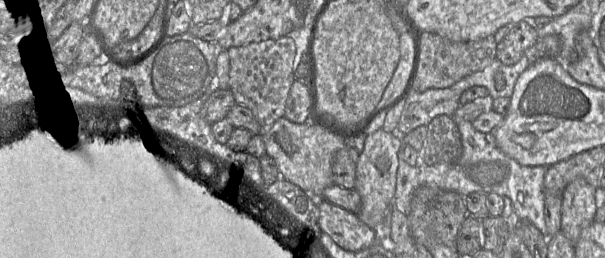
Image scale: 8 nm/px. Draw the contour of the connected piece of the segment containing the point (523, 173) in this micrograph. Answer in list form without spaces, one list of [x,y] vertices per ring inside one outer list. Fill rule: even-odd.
[[[457,121],[456,124],[463,147],[462,156],[456,164],[441,163],[429,166],[423,163],[411,166],[403,160],[402,149],[399,149],[394,208],[408,217],[414,193],[421,186],[436,186],[464,197],[473,192],[496,193],[511,199],[516,219],[533,224],[549,239],[544,216],[546,196],[543,187],[548,167],[520,165],[499,149],[493,133],[477,131],[469,121]]]

